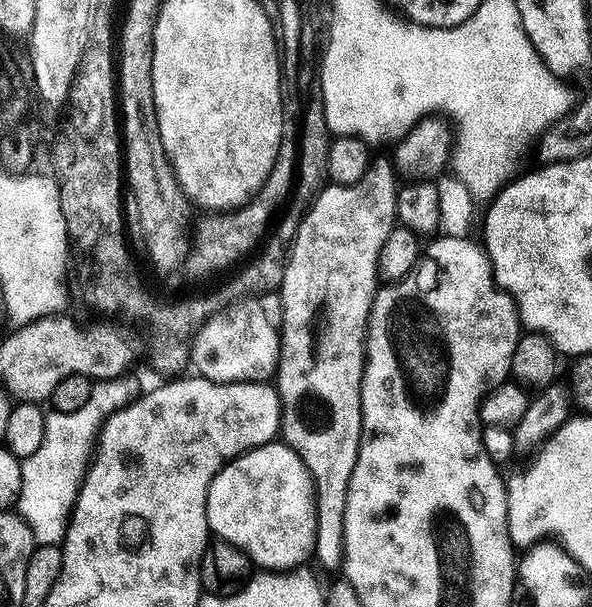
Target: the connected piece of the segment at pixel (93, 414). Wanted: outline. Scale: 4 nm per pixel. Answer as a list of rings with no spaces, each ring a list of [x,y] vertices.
[[[131,376],[98,380],[93,386],[90,400],[75,413],[59,413],[52,410],[46,414],[43,444],[31,457],[21,462],[22,485],[17,504],[18,514],[32,530],[34,542],[38,546],[60,546],[64,542],[68,518],[73,511],[81,483],[85,479],[85,470],[102,425],[119,408],[132,402],[140,392],[138,381]]]

